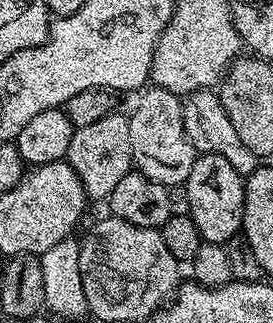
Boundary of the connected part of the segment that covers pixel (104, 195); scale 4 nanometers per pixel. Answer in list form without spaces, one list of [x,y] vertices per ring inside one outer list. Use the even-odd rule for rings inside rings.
[[[109,112],[102,120],[94,120],[94,124],[86,124],[86,128],[75,128],[72,131],[70,148],[66,159],[74,168],[78,180],[82,180],[82,188],[89,199],[107,200],[110,192],[114,192],[118,180],[132,171],[132,149],[130,148],[129,115]]]

